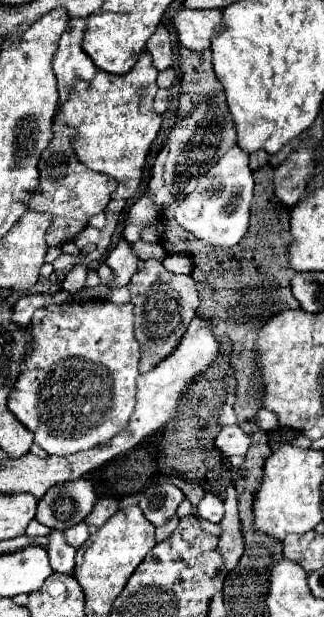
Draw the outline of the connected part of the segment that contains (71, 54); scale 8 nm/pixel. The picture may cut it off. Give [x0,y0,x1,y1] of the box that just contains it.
[53,19,97,103]

